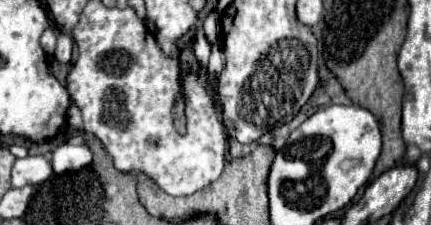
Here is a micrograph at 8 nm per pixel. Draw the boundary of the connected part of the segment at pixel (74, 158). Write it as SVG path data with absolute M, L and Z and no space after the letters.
M83 143L83 145L59 145L53 151L53 171L55 173L63 173L63 171L79 171L83 167L87 167L93 161L93 153L91 149Z

